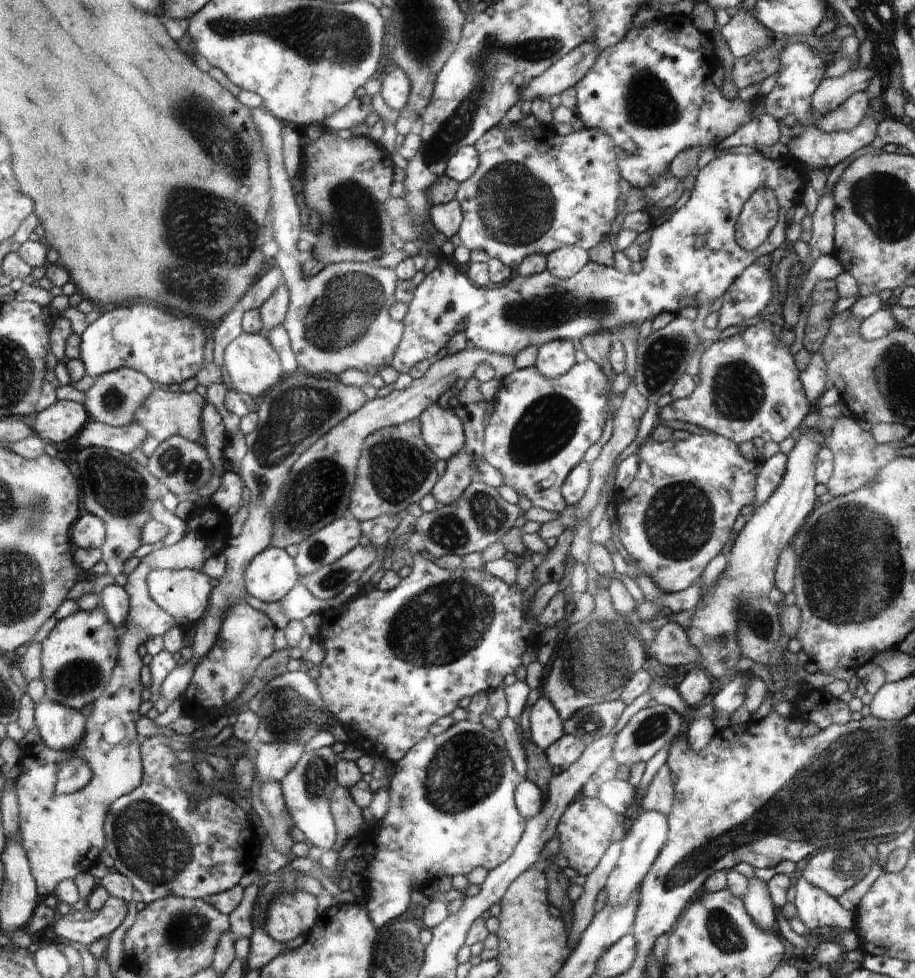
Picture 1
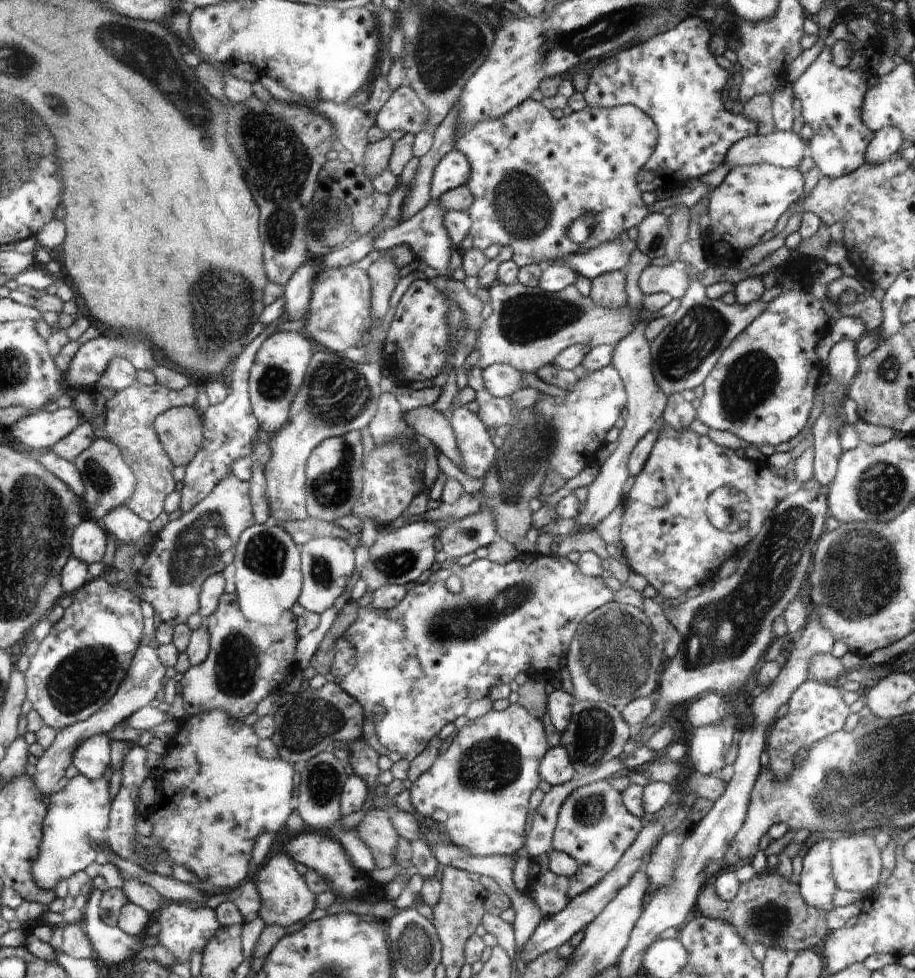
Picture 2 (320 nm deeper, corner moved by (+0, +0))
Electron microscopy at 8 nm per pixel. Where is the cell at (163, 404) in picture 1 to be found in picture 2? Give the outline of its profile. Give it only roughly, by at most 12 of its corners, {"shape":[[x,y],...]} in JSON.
{"shape":[[133,382],[105,403],[96,438],[121,447],[137,486],[125,505],[149,523],[175,490],[175,464],[153,422],[196,404],[178,391]]}

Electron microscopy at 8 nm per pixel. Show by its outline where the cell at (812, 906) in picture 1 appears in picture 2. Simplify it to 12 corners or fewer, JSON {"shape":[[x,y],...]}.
{"shape":[[822,837],[803,857],[797,877],[808,906],[832,906],[832,837]]}

